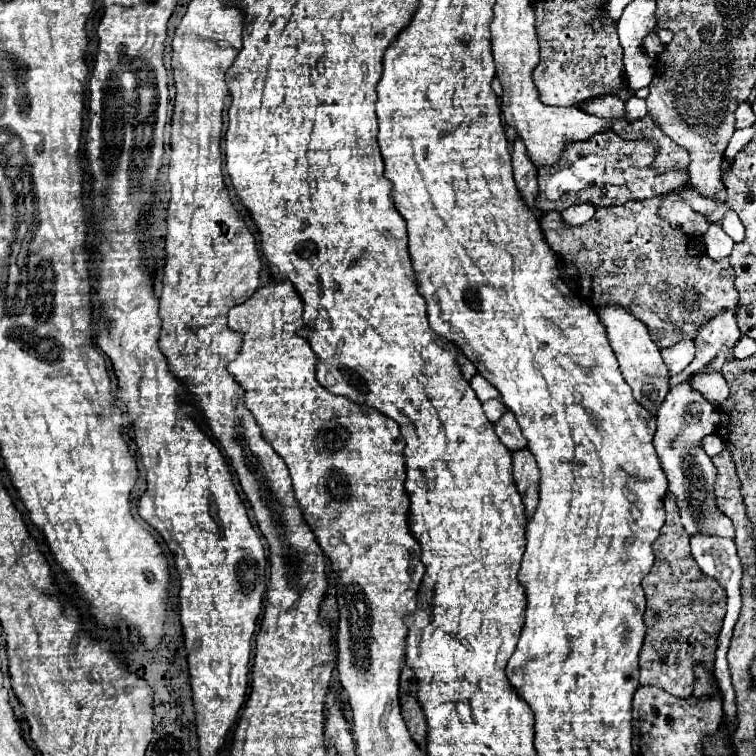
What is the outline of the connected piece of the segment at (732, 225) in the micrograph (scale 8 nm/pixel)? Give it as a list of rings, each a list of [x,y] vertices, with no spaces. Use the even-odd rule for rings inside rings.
[[[733,210],[721,220],[721,226],[723,226],[723,230],[725,230],[735,242],[741,242],[741,240],[743,240],[743,236],[745,236],[743,222],[739,222],[739,216],[737,216]]]

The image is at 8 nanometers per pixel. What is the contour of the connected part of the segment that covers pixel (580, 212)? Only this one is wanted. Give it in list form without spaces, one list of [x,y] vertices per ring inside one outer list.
[[[577,204],[577,206],[569,206],[569,208],[563,212],[563,220],[565,220],[567,224],[583,224],[583,222],[587,222],[593,214],[595,214],[595,206],[591,206],[591,204]]]

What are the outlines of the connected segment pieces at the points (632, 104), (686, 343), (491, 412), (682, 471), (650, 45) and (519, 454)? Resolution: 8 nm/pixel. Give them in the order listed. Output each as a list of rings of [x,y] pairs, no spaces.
[[[631,96],[625,106],[627,106],[627,118],[629,120],[639,120],[639,118],[643,118],[647,114],[647,104],[645,104],[643,98]]]
[[[681,340],[671,348],[663,348],[661,356],[669,366],[671,374],[677,374],[683,368],[687,368],[687,364],[691,364],[691,360],[695,358],[695,344],[693,340]]]
[[[495,398],[495,400],[487,400],[483,402],[483,410],[485,410],[485,416],[491,420],[491,422],[497,422],[501,416],[503,416],[503,404]]]
[[[691,378],[671,388],[665,402],[657,410],[657,432],[653,438],[653,446],[661,460],[661,468],[667,476],[669,494],[673,494],[677,500],[681,512],[681,524],[689,536],[695,534],[721,536],[721,538],[735,536],[733,522],[723,512],[719,512],[717,506],[715,480],[719,472],[715,470],[713,460],[707,456],[707,452],[701,446],[701,440],[707,434],[713,434],[717,424],[719,424],[717,408],[691,386]]]
[[[651,32],[651,34],[647,34],[647,38],[643,40],[643,48],[645,48],[645,52],[647,52],[647,56],[651,56],[651,58],[655,58],[661,50],[663,50],[663,44],[659,42],[659,38],[657,38],[657,34],[655,32]]]
[[[529,448],[513,450],[513,476],[519,492],[523,494],[525,514],[531,518],[539,500],[539,466]]]

